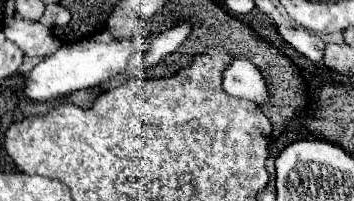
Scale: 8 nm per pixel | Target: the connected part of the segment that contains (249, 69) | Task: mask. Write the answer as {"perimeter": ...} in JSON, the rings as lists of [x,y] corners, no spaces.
{"perimeter":[[[235,60],[223,74],[225,92],[255,104],[267,104],[269,88],[261,70],[249,60]]]}

